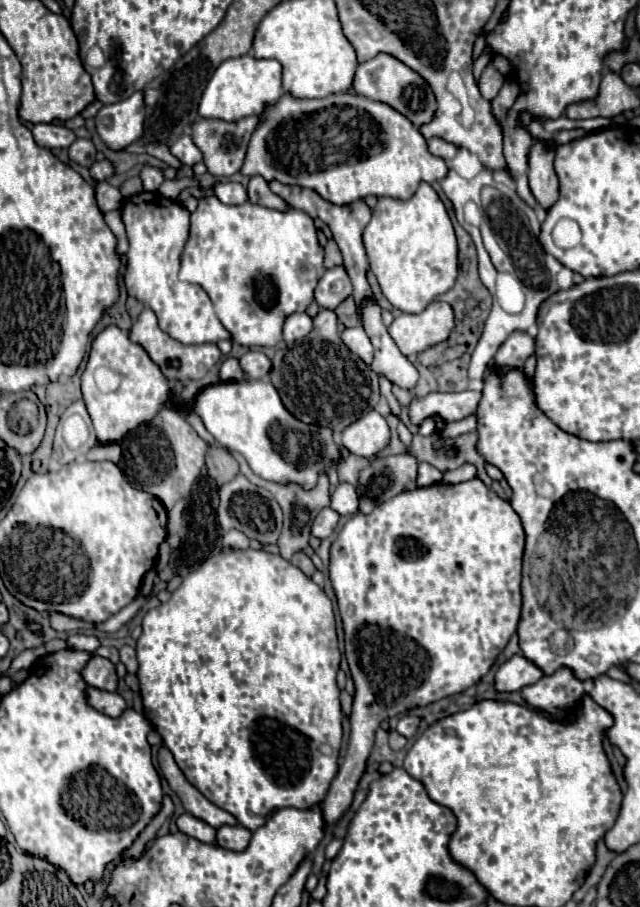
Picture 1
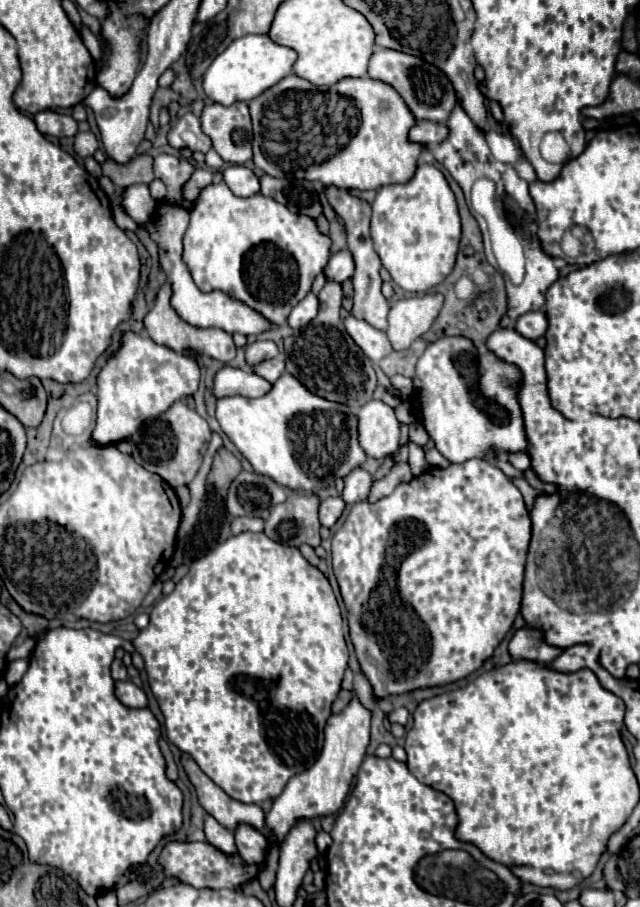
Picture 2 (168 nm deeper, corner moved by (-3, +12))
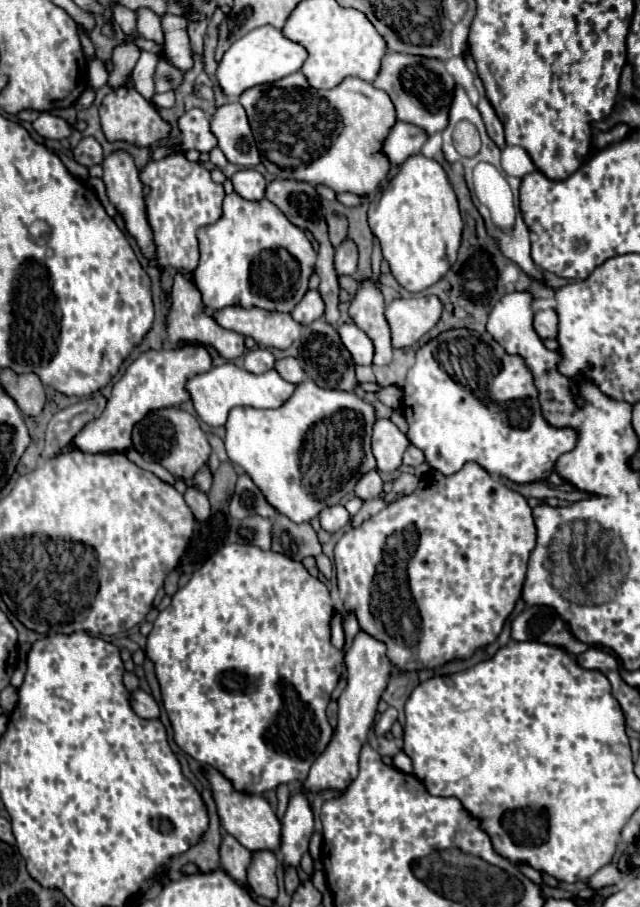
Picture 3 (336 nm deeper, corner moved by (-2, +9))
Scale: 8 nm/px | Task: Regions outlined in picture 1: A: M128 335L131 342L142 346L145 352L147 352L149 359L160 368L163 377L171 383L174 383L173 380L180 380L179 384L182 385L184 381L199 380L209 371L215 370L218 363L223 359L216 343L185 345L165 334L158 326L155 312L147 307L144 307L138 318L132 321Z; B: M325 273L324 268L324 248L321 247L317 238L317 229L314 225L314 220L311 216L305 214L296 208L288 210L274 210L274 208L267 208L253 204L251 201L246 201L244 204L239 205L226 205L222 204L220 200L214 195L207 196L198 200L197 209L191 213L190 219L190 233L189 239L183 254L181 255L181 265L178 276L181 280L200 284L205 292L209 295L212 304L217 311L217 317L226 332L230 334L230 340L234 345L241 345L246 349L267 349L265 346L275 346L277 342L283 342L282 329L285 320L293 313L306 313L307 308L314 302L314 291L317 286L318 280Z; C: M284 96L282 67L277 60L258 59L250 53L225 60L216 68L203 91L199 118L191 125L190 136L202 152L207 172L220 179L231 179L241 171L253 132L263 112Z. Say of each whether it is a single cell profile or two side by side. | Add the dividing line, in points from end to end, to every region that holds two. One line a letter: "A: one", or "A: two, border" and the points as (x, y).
A: one
B: one
C: two, border (199, 117), (223, 119), (225, 121), (236, 121), (247, 115), (258, 115), (261, 117)

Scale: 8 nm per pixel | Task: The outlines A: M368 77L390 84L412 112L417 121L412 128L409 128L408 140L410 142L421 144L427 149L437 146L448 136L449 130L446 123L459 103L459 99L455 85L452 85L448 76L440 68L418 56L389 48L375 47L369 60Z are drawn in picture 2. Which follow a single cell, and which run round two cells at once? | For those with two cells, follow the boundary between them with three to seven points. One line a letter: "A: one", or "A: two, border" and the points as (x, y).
A: two, border (417, 121), (420, 119), (430, 119), (445, 123)

